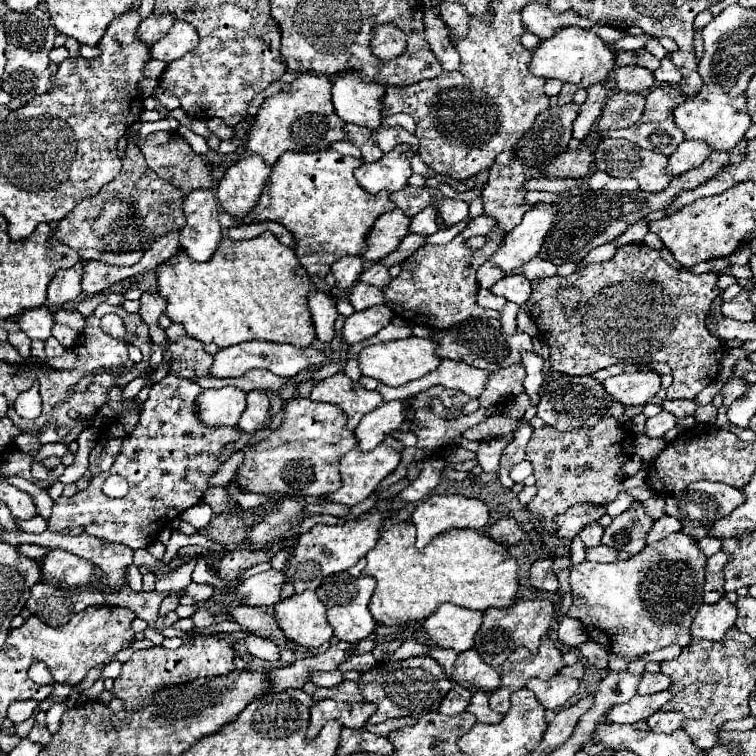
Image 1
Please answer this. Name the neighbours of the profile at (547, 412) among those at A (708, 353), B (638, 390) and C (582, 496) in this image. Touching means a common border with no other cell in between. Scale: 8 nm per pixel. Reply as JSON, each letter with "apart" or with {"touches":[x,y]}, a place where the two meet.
{"A":{"touches":[582,375]},"B":{"touches":[607,392]},"C":{"touches":[574,428]}}

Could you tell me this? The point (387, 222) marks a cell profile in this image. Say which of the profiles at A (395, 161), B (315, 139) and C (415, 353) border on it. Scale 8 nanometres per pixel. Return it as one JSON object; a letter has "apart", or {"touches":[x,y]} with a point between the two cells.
{"A":"apart","B":"apart","C":"apart"}

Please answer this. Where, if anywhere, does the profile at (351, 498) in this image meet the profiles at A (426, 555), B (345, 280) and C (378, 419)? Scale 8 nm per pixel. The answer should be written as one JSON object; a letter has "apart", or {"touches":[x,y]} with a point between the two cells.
{"A":"apart","B":"apart","C":{"touches":[369,450]}}

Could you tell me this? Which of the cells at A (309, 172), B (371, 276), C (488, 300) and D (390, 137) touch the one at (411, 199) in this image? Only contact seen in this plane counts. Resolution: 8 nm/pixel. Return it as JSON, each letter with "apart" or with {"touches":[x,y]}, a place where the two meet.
{"A":{"touches":[391,201]},"B":"apart","C":"apart","D":"apart"}

